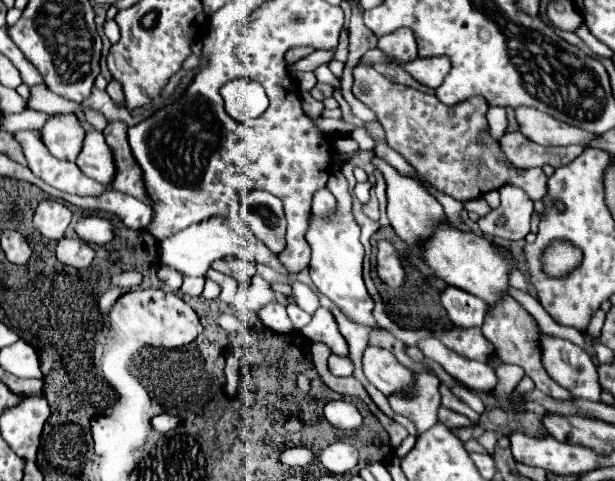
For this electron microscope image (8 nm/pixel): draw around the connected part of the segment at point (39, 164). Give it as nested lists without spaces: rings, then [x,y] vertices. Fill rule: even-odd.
[[[37,130],[17,132],[17,140],[23,144],[25,158],[35,176],[39,176],[49,186],[77,196],[101,196],[107,186],[85,176],[73,162],[53,158],[39,138]]]

